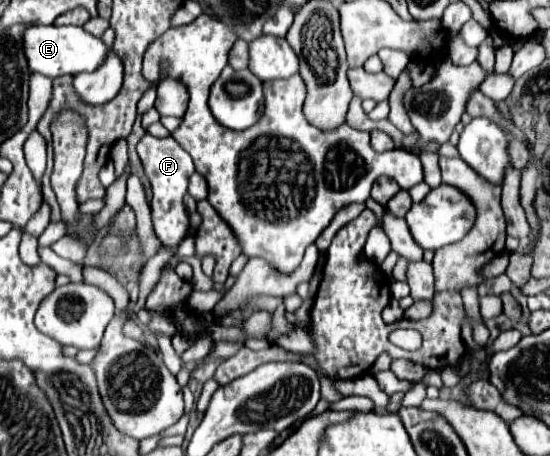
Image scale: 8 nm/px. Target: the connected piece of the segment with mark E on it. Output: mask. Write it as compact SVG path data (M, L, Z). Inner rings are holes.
M32 26L24 32L24 52L32 72L58 78L64 74L76 76L80 72L94 72L106 60L108 46L102 38L92 36L78 26Z

